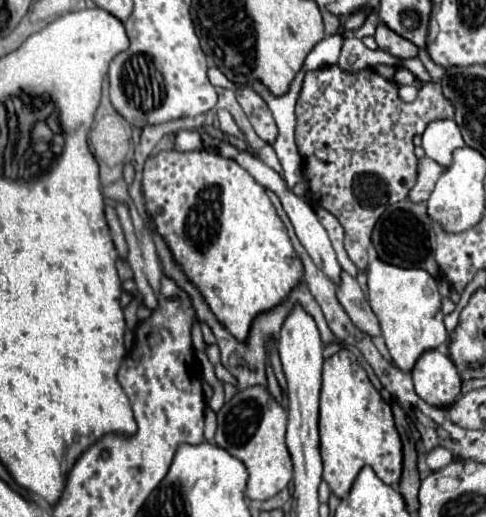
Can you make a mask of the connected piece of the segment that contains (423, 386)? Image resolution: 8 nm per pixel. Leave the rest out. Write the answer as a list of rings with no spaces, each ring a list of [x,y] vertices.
[[[439,349],[421,355],[411,375],[417,395],[433,407],[451,407],[461,395],[457,365]]]

